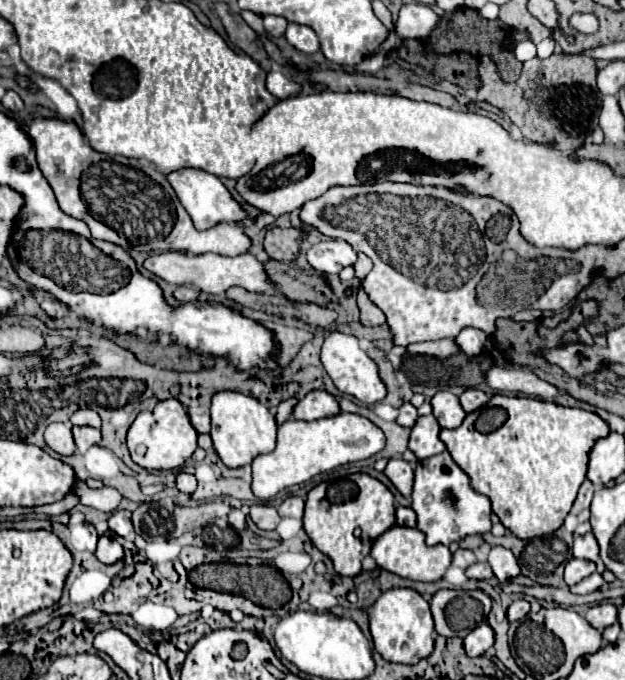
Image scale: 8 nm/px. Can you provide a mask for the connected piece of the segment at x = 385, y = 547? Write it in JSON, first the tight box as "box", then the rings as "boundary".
{"box":[371,526,451,582],"boundary":[[[393,526],[387,532],[383,532],[371,548],[371,556],[375,562],[397,576],[409,578],[409,580],[421,580],[421,582],[435,582],[439,580],[445,570],[451,564],[451,552],[447,546],[437,544],[437,546],[427,546],[425,536],[417,528],[405,528],[405,526]]]}

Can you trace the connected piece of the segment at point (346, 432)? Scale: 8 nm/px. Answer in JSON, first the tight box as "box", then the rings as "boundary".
{"box":[251,412,385,500],"boundary":[[[339,412],[337,416],[327,416],[321,420],[313,420],[313,422],[303,422],[303,420],[295,420],[289,418],[283,424],[279,424],[279,432],[277,432],[277,448],[269,454],[261,454],[253,460],[253,484],[251,490],[259,500],[269,500],[273,498],[277,492],[281,492],[287,486],[293,484],[301,484],[311,480],[313,476],[321,474],[321,472],[329,472],[341,464],[347,462],[357,462],[357,460],[365,460],[373,454],[377,454],[379,450],[383,450],[385,446],[385,436],[383,432],[365,416],[359,414],[349,414],[349,412]]]}

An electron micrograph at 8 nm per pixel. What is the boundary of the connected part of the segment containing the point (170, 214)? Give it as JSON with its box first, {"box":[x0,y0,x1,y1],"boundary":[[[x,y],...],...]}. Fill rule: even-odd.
{"box":[27,116,251,256],"boundary":[[[33,116],[27,124],[27,134],[31,136],[31,142],[37,152],[37,164],[43,176],[47,178],[49,186],[55,192],[59,208],[73,216],[83,220],[91,234],[101,240],[109,240],[123,250],[139,250],[139,252],[165,252],[165,250],[179,250],[179,252],[191,252],[191,254],[205,254],[215,252],[221,256],[239,256],[245,254],[251,248],[251,238],[237,226],[237,224],[215,224],[213,228],[201,232],[195,228],[195,224],[189,220],[189,214],[177,200],[171,184],[165,180],[161,172],[153,166],[141,166],[135,158],[121,158],[121,164],[107,154],[101,154],[91,148],[83,132],[73,120],[59,120],[59,118],[37,118]],[[83,176],[89,176],[89,188],[81,188]]]}

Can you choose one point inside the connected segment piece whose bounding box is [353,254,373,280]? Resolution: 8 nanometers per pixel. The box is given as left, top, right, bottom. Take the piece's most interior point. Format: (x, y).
(363, 265)

